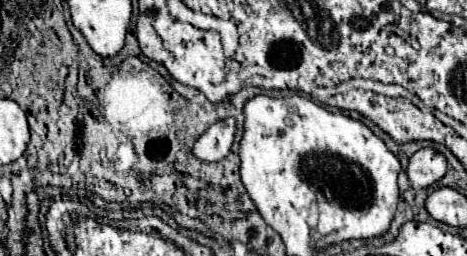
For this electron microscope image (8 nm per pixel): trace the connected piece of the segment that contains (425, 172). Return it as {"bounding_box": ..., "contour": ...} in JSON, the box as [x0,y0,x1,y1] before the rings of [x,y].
{"bounding_box":[407,148,447,190],"contour":[[[421,148],[409,158],[407,176],[415,190],[423,190],[439,182],[445,176],[445,170],[447,170],[447,160],[443,154],[435,152],[433,148]]]}

